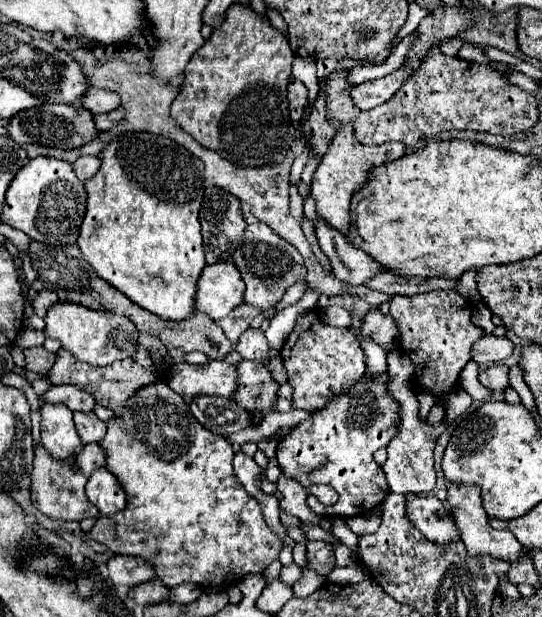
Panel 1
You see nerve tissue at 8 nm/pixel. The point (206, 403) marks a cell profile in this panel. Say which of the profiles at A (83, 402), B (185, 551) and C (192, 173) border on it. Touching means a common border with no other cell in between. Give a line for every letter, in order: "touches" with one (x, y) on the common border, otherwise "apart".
A: apart
B: touches (202, 424)
C: apart

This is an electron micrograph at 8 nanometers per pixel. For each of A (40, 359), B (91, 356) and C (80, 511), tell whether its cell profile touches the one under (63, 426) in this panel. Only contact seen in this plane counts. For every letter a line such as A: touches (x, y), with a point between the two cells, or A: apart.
A: apart
B: apart
C: touches (52, 456)

